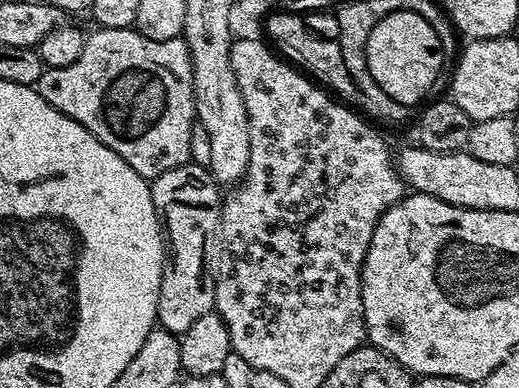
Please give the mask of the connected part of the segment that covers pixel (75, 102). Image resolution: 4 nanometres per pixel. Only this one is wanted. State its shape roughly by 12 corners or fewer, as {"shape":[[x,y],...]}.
{"shape":[[99,27],[37,90],[142,179],[192,162],[191,54]]}

